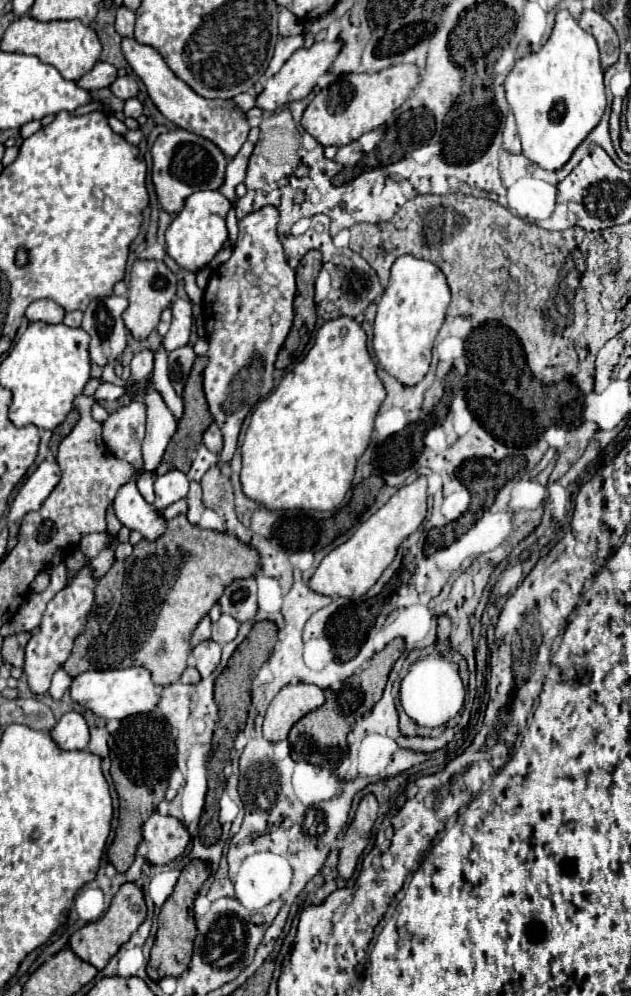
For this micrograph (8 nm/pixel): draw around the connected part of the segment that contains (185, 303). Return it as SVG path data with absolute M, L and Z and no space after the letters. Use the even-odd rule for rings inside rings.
M177 298L171 304L171 314L173 314L171 328L163 336L165 352L173 352L173 350L185 346L189 340L189 334L191 334L191 326L193 326L193 314L191 314L191 302L189 300Z

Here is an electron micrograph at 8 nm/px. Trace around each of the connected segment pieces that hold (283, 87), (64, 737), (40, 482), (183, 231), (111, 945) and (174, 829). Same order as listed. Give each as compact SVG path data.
M323 40L323 42L315 42L311 48L297 50L297 54L293 54L293 58L289 58L289 62L285 62L285 66L281 66L281 70L273 78L267 80L263 94L257 96L257 106L273 112L293 100L305 98L317 84L317 78L323 76L331 68L331 64L337 58L337 54L341 52L341 48L343 48L341 40L333 40L333 42Z
M67 712L51 730L51 738L61 750L85 750L89 742L89 726L79 712Z
M49 460L41 462L39 468L25 480L21 490L17 492L7 518L15 522L15 520L21 520L27 512L39 510L41 504L47 500L47 496L57 486L59 478L61 478L61 470L57 462L49 462Z
M205 190L205 192L191 194L185 202L185 208L173 218L173 222L169 224L165 232L167 254L181 268L191 270L191 272L197 272L199 268L207 266L229 238L227 226L225 226L229 208L231 208L231 202L219 190Z
M127 882L119 888L119 892L115 894L109 910L97 920L91 922L87 926L83 926L81 930L77 930L71 940L69 946L71 950L85 962L93 964L97 970L103 970L107 966L107 962L117 954L117 950L131 938L131 934L143 924L143 920L147 918L147 906L145 906L145 898L143 898L143 888Z
M151 814L143 824L143 842L147 844L147 860L151 864L169 864L181 856L191 836L173 816Z

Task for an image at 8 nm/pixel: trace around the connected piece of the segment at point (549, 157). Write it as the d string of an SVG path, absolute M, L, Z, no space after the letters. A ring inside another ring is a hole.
M559 10L551 38L539 52L515 62L505 80L505 92L517 120L523 156L543 170L561 170L575 148L601 122L607 106L595 38L579 28L567 10Z

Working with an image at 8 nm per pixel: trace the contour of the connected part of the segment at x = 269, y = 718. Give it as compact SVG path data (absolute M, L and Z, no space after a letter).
M297 682L283 686L267 708L263 722L263 736L269 742L287 740L291 726L311 710L319 708L323 702L325 702L323 690L313 684Z

